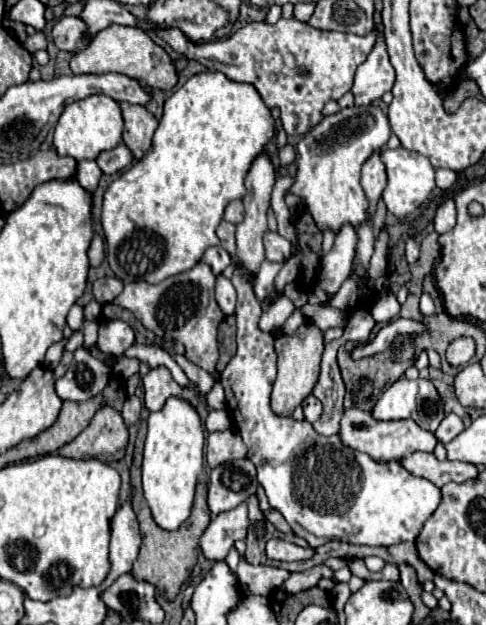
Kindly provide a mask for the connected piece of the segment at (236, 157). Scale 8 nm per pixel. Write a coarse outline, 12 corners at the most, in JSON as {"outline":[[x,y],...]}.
{"outline":[[190,77],[100,221],[124,283],[192,269],[274,123]]}

